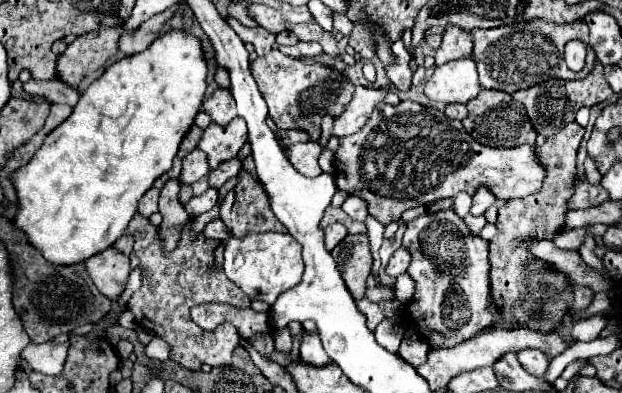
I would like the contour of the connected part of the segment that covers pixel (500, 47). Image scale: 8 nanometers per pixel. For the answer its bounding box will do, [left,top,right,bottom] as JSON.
[471,21,597,93]

